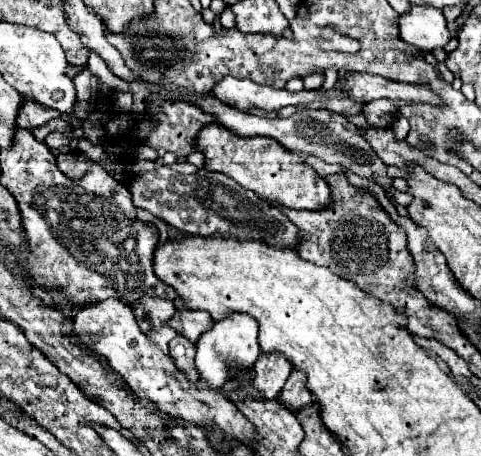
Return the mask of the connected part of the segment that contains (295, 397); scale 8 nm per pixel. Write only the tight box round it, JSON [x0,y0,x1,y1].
[277,370,313,410]

